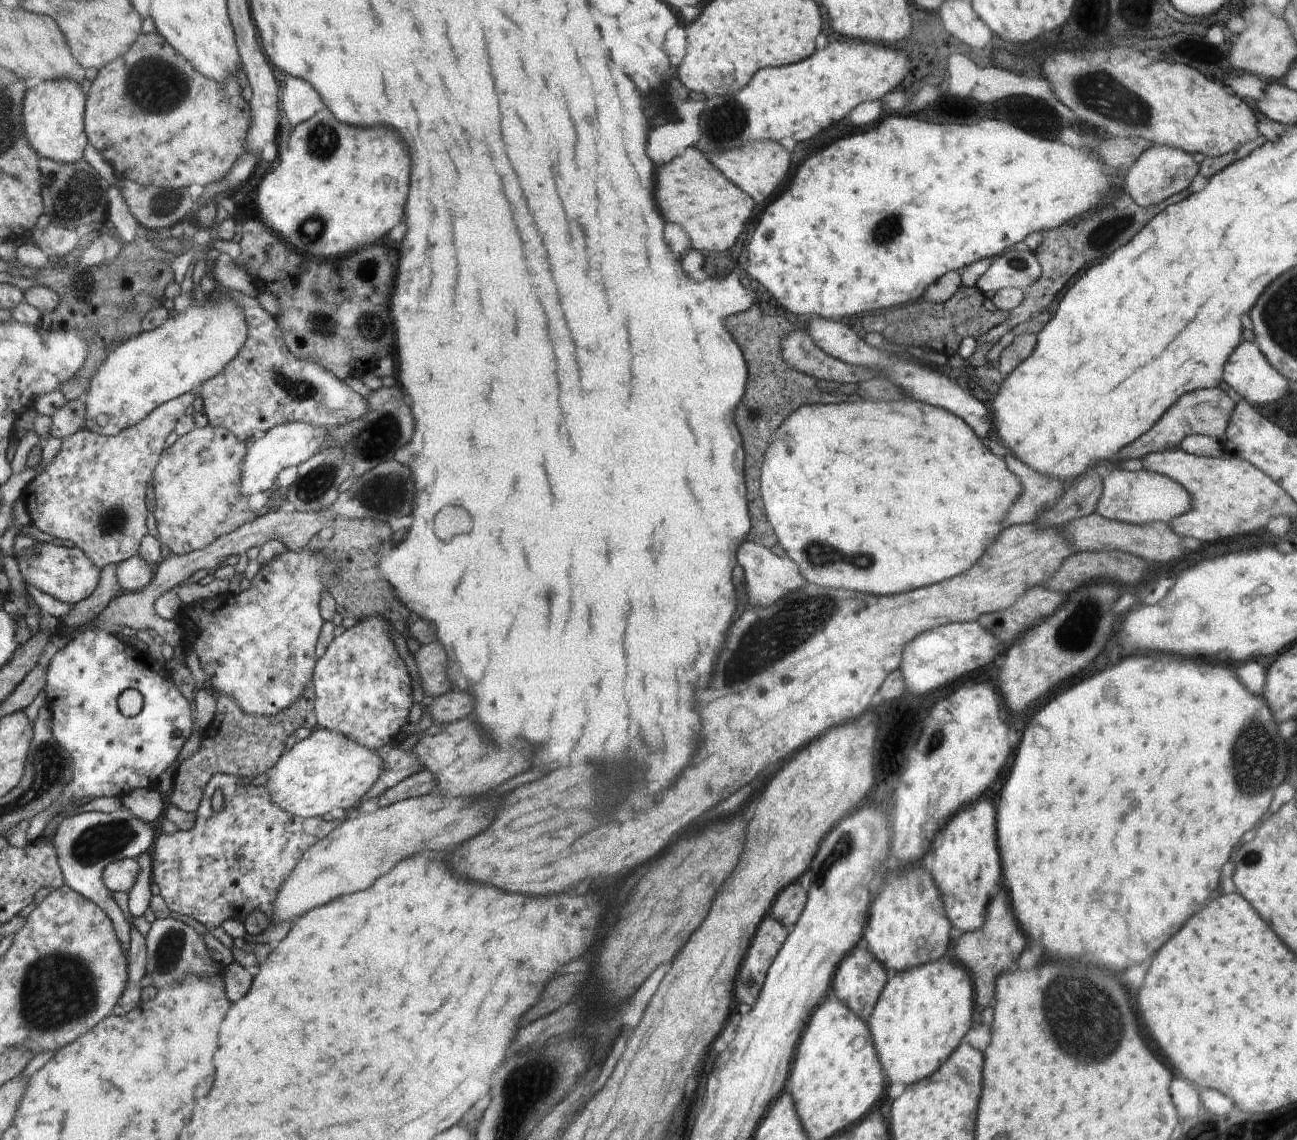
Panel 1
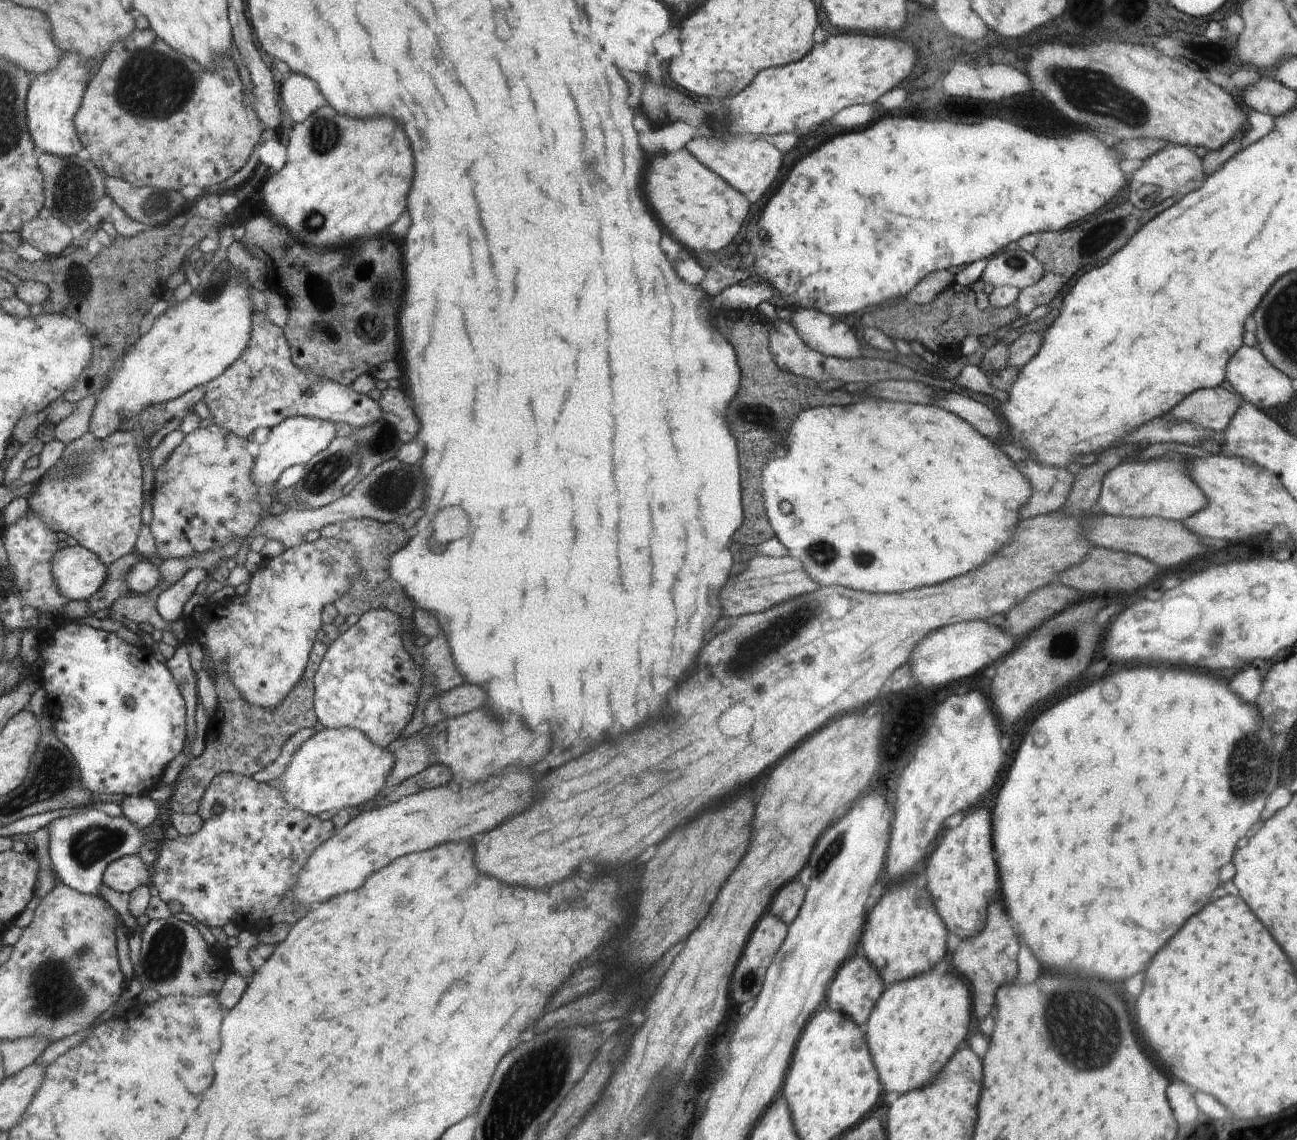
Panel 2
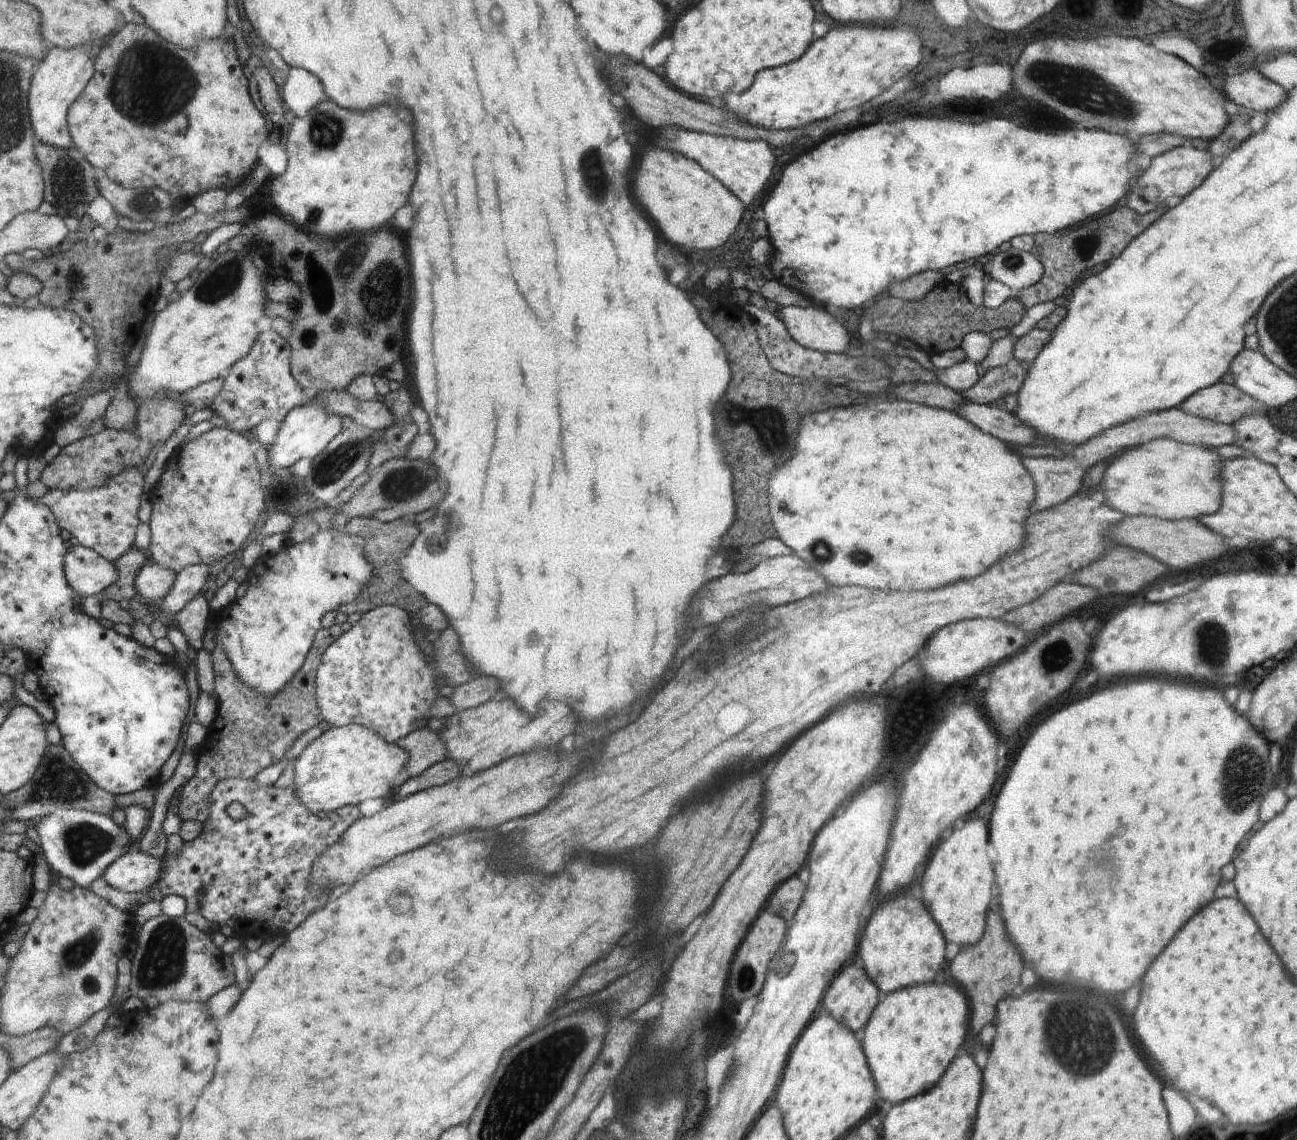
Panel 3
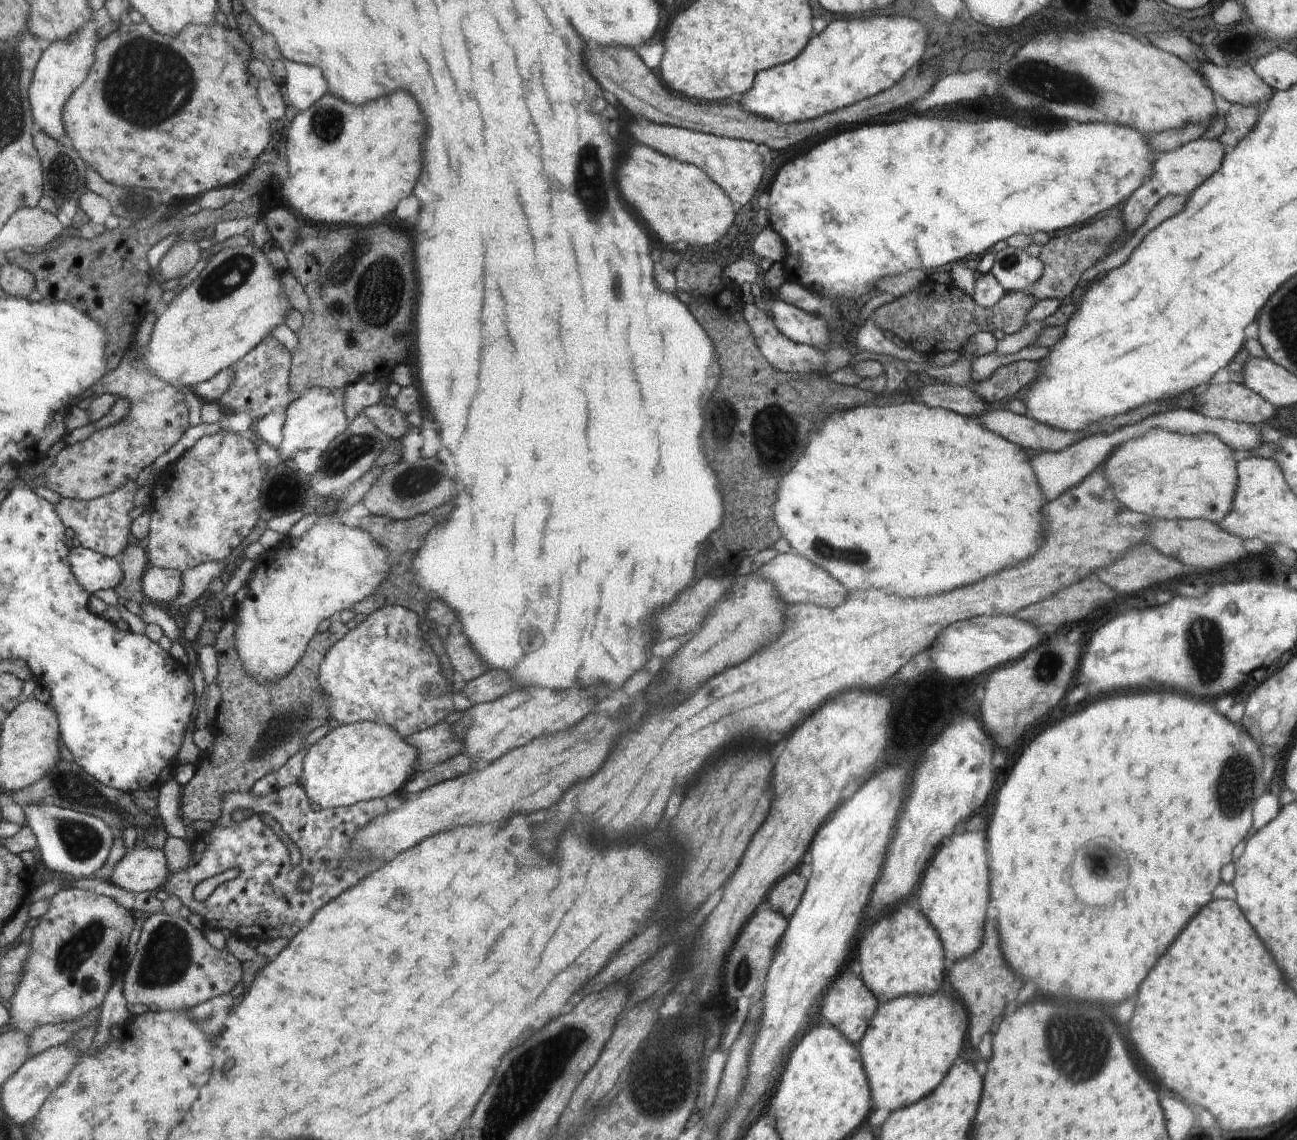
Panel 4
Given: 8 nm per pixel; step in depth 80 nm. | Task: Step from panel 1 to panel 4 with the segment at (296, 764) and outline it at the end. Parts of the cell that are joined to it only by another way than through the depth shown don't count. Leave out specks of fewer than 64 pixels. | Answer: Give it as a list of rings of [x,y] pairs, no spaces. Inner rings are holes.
[[[372,721],[336,725],[307,750],[301,773],[302,786],[310,802],[325,809],[381,799],[404,786],[419,766],[419,756],[418,747],[402,738],[394,727]]]

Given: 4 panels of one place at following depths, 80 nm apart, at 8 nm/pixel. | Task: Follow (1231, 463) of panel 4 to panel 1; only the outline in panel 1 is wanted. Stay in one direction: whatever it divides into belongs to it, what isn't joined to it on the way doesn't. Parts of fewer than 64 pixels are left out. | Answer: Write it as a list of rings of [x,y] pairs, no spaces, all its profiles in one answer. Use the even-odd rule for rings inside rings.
[[[1115,469],[1103,478],[1103,491],[1095,512],[1107,519],[1146,524],[1152,521],[1169,523],[1193,509],[1193,496],[1173,478],[1146,469]]]

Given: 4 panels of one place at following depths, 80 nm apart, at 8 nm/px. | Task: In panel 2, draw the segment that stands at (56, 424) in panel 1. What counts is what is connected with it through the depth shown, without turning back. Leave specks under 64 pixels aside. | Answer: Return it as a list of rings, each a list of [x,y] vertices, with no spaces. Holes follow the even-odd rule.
[[[88,395],[76,403],[76,409],[54,426],[55,439],[65,445],[79,439],[89,431],[89,422],[97,403],[98,395]]]

